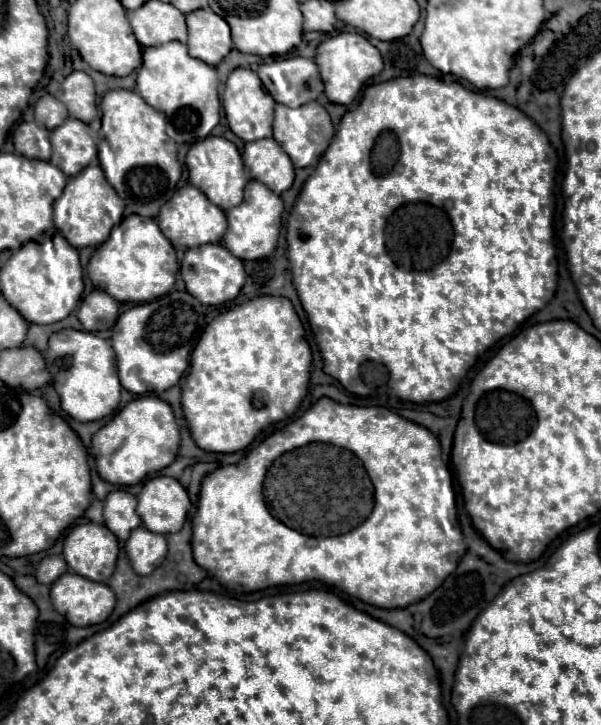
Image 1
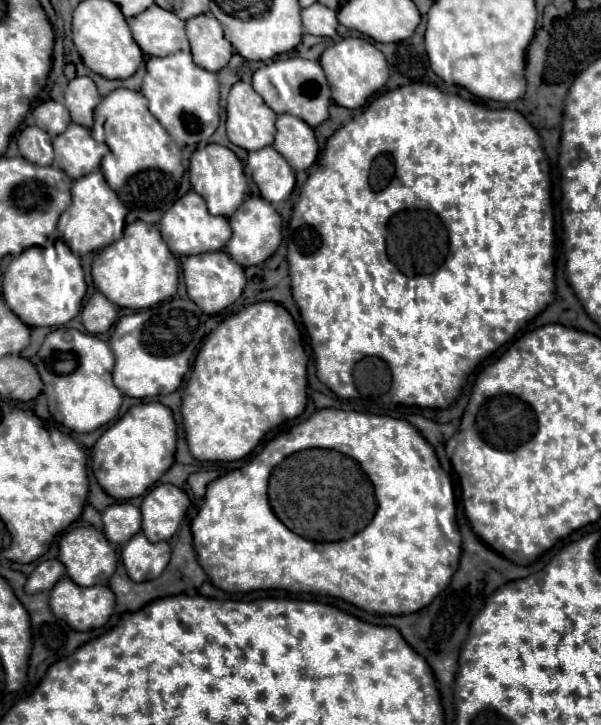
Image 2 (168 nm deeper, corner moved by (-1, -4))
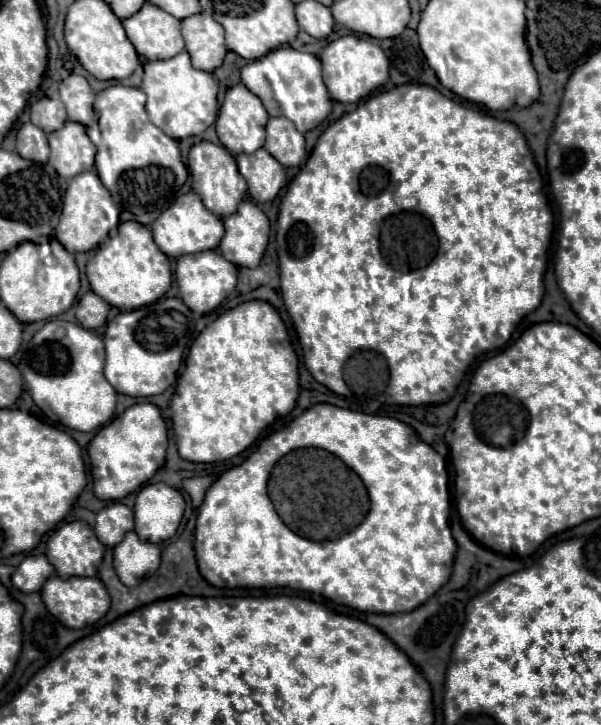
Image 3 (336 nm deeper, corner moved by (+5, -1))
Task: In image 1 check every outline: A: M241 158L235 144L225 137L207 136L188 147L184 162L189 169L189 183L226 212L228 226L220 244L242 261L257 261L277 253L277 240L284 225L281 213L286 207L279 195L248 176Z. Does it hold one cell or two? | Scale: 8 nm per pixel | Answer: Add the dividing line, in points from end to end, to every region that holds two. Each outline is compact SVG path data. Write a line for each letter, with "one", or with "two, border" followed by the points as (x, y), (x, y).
A: two, border (251, 179), (244, 186), (242, 200), (225, 211)

